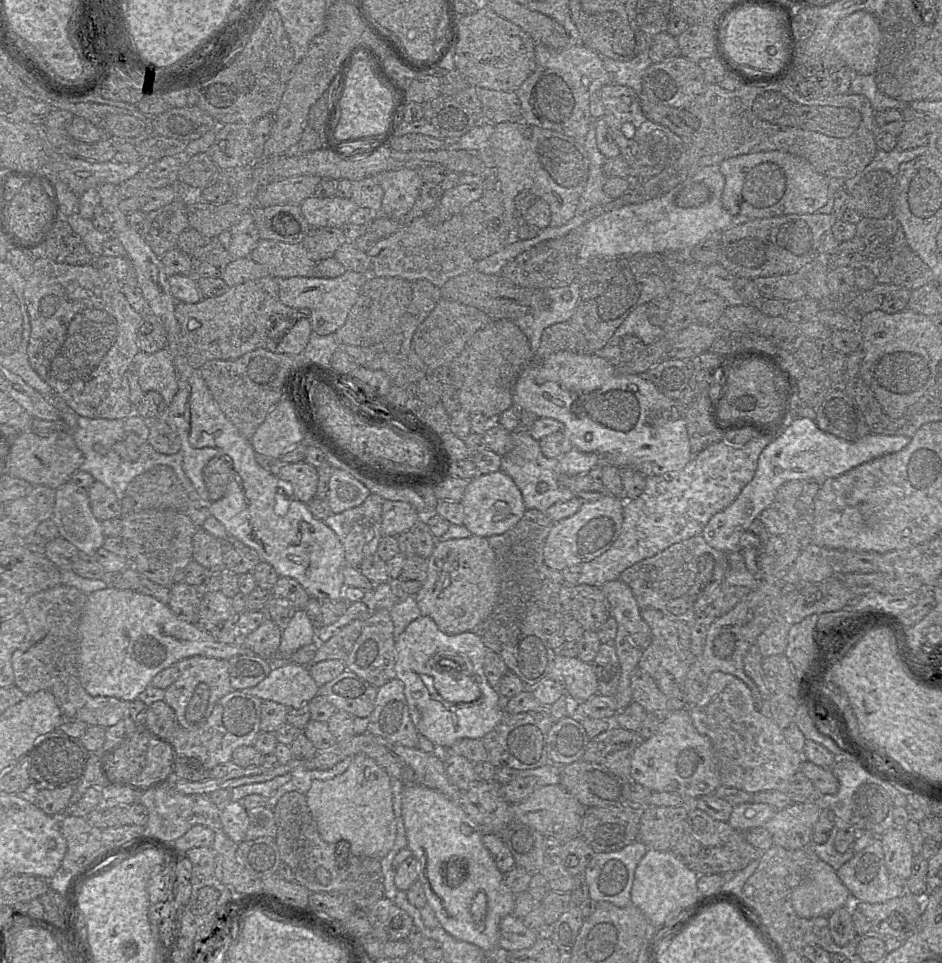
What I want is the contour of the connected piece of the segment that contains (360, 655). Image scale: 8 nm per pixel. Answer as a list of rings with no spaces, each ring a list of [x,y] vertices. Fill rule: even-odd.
[[[380,609],[369,614],[364,621],[360,636],[345,660],[345,665],[348,670],[376,688],[380,688],[396,678],[396,642],[389,609]]]

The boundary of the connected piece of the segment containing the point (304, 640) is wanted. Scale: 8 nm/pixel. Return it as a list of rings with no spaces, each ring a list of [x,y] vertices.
[[[298,609],[288,626],[282,630],[278,655],[290,656],[317,639],[317,630],[304,609]]]

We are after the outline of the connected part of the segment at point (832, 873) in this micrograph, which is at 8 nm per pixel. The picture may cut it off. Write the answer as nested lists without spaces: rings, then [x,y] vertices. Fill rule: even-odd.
[[[821,859],[811,866],[808,875],[792,892],[793,909],[802,918],[829,917],[838,908],[851,904],[850,892],[837,876],[837,871]]]

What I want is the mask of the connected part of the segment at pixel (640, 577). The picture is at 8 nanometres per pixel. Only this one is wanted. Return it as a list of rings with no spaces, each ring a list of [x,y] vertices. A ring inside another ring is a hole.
[[[701,534],[634,564],[619,579],[631,588],[641,610],[656,609],[672,621],[693,623],[697,613],[712,605],[726,569],[727,553],[709,546]]]

